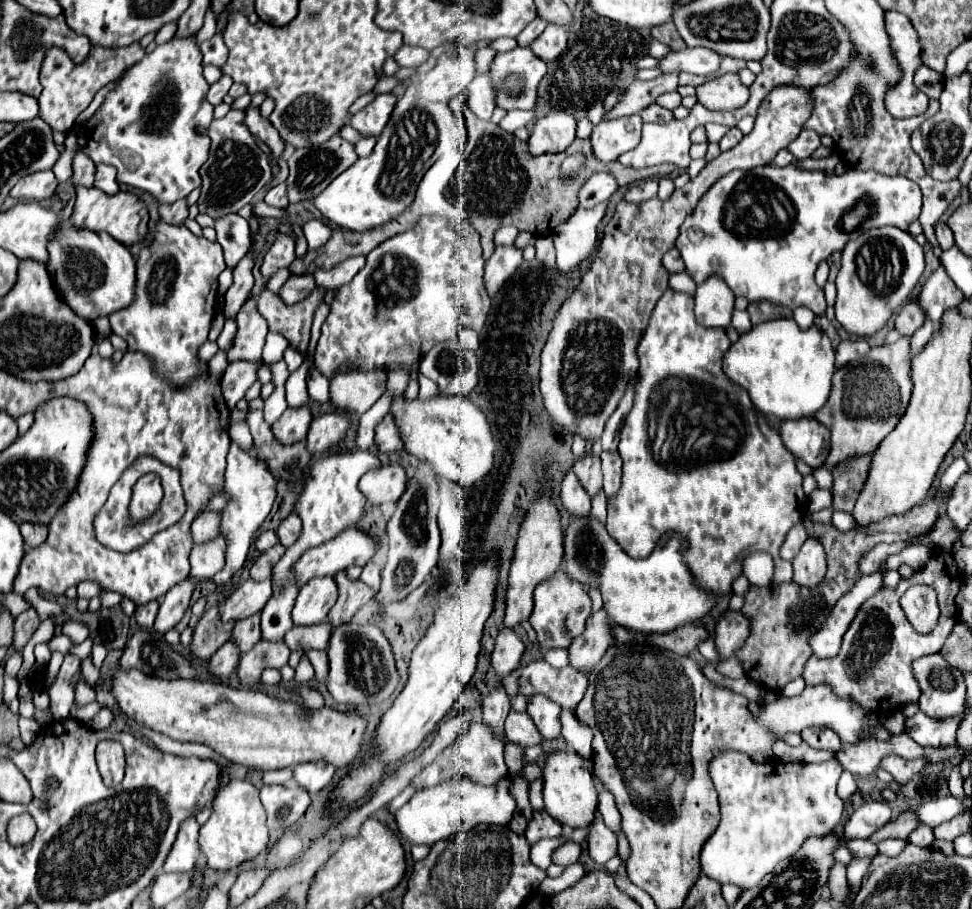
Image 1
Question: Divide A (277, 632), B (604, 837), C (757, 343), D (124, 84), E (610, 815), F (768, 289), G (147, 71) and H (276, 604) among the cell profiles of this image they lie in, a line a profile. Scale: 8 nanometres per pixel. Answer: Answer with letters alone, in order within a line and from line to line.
A H
B
C
D G
E
F

